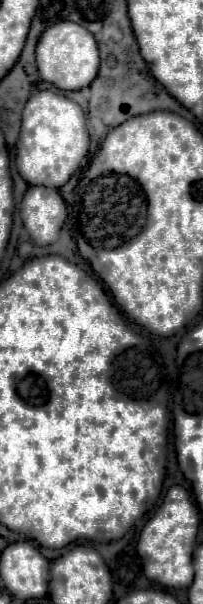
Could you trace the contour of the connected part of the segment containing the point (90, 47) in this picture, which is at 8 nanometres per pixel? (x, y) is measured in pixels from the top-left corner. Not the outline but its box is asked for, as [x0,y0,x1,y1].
[37,20,99,90]

